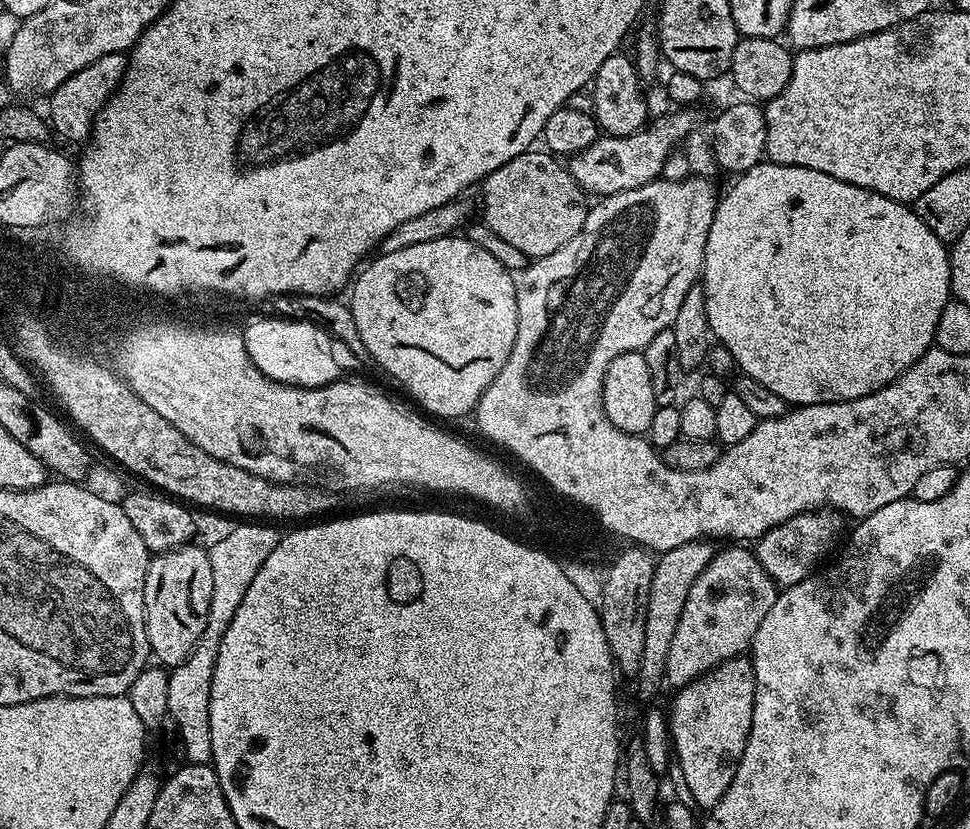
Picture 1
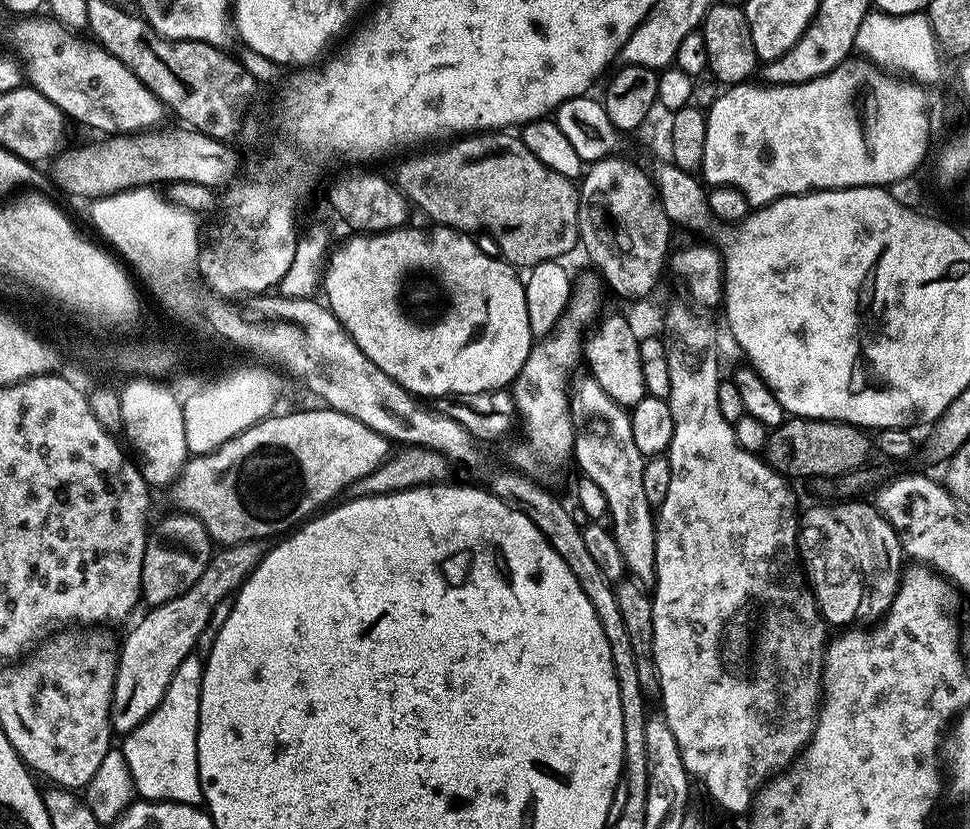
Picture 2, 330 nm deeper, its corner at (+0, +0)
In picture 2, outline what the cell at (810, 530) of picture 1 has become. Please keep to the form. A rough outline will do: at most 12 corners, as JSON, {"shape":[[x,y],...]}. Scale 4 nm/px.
{"shape":[[864,500],[814,506],[797,553],[820,615],[892,604],[900,536]]}

